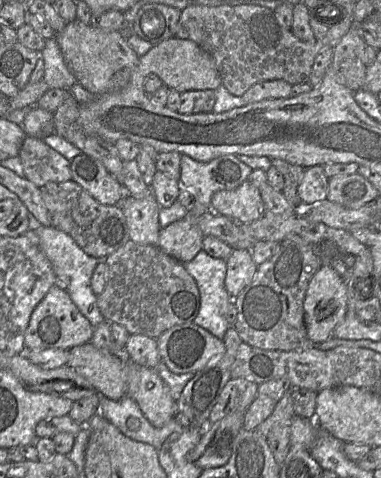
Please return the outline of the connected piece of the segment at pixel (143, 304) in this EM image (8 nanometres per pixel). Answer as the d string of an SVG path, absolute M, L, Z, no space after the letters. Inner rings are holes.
M129 240L103 261L108 267L108 279L104 291L97 295L97 305L106 321L124 326L130 335L141 334L157 339L166 330L192 323L196 318L200 308L200 294L194 278L183 263L157 245L141 245Z

